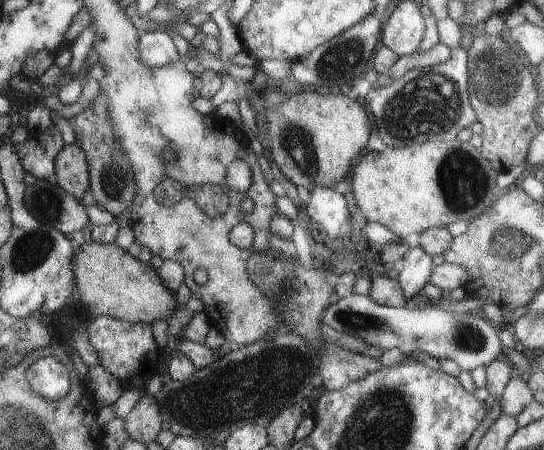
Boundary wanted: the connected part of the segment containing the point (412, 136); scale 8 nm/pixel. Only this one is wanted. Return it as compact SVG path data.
M452 48L450 56L428 68L414 67L400 75L396 80L390 80L386 86L372 86L364 96L368 110L376 124L376 134L386 146L406 146L428 140L452 140L456 134L476 121L476 114L468 102L467 90L467 50Z

